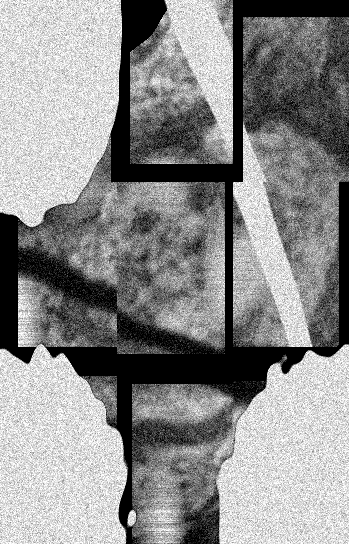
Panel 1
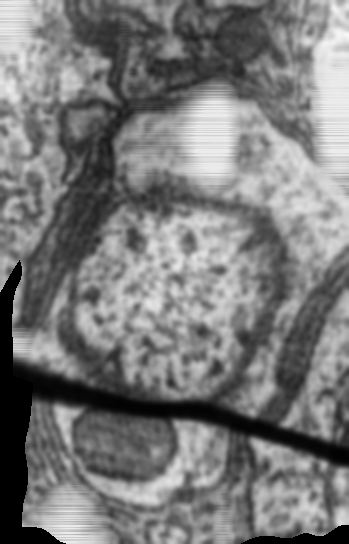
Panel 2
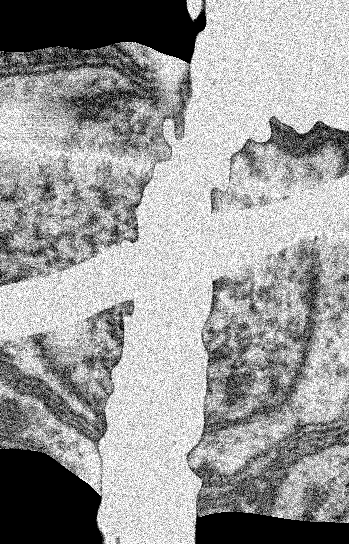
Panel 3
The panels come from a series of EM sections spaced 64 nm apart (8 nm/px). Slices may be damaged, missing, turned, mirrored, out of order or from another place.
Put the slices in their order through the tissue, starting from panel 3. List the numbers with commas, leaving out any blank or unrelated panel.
3, 1, 2

